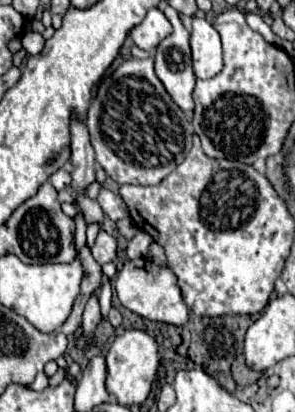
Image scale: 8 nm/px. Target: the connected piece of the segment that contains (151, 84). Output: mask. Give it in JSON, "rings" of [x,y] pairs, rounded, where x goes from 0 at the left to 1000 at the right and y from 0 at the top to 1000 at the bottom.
{"rings":[[[519,138],[498,143],[431,143],[369,187],[356,187],[329,216],[329,231],[295,269],[295,308],[308,323],[308,352],[322,357],[322,386],[356,410],[356,420],[403,449],[539,449],[593,405],[614,367],[614,391],[647,362],[647,294],[593,255],[593,245],[559,221],[553,201],[519,172]]]}

